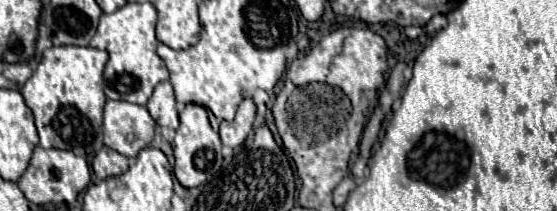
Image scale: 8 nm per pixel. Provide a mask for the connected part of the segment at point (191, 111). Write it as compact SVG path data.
M186 105L180 111L180 127L172 141L174 149L174 175L182 187L198 187L214 177L222 167L222 143L218 131L208 121L208 111L202 105Z

